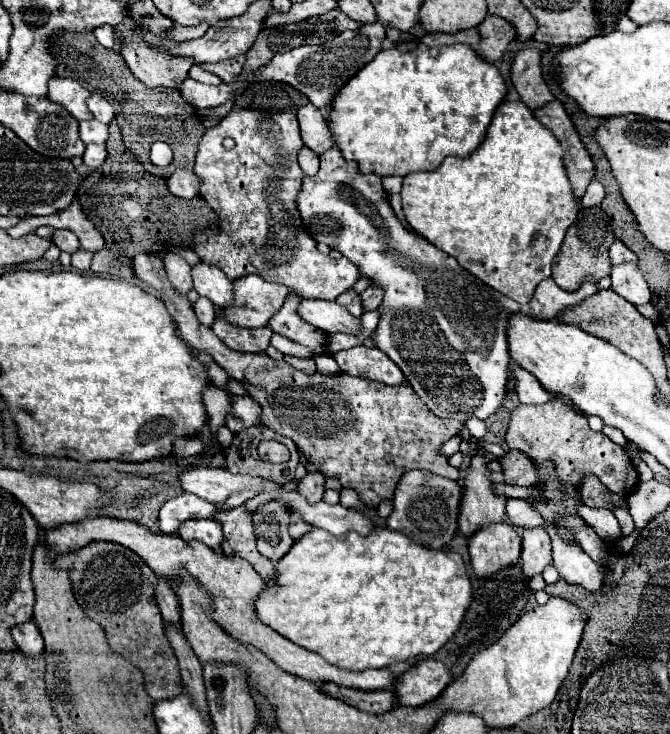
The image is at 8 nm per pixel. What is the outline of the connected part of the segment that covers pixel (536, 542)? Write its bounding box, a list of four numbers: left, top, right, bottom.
[521,528,551,576]

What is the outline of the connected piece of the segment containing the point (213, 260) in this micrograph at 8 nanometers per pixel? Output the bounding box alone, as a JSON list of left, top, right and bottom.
[195,108,363,336]

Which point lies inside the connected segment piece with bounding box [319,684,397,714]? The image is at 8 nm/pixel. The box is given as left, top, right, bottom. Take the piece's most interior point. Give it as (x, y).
(379, 701)

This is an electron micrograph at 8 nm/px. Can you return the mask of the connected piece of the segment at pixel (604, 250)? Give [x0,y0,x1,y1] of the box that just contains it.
[553,208,613,292]

